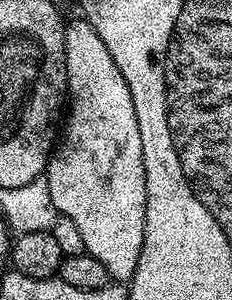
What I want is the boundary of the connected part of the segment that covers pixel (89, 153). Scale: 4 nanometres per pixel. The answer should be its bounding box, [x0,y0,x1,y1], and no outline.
[43,17,145,284]

